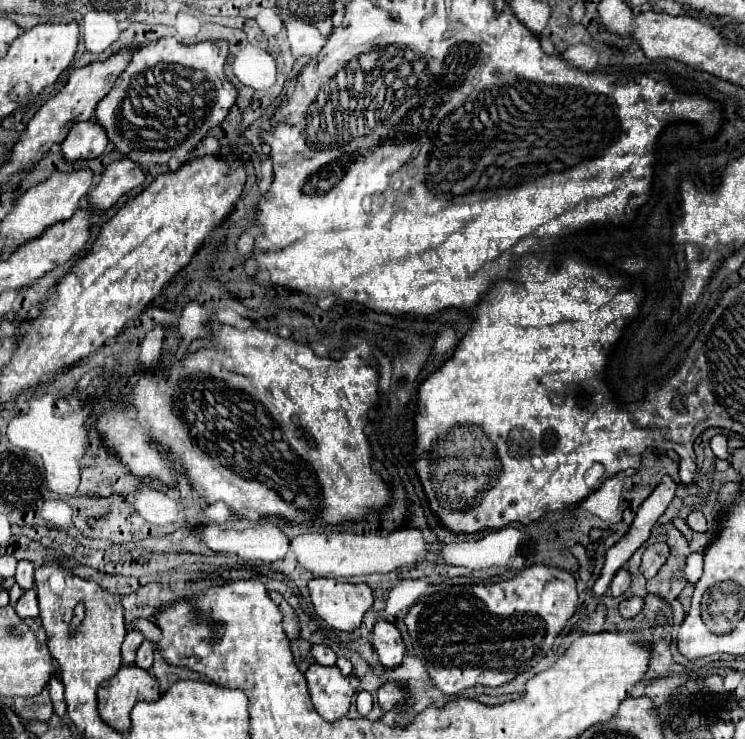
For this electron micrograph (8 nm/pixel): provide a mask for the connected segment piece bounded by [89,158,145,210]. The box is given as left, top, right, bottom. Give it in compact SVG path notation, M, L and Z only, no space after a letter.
M123 158L111 162L105 172L101 174L99 184L89 194L89 204L93 210L107 210L111 208L123 194L139 188L145 182L145 172L133 160Z

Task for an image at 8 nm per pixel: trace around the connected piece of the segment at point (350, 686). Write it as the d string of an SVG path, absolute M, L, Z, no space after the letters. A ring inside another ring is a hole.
M311 664L305 672L313 706L327 722L335 722L347 716L351 700L359 688L357 676L341 676L335 666Z

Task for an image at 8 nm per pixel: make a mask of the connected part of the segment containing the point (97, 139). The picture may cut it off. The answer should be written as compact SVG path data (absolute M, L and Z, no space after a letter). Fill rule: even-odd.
M95 120L77 122L71 126L67 138L61 144L65 160L79 160L79 158L97 158L107 148L109 140L105 130Z

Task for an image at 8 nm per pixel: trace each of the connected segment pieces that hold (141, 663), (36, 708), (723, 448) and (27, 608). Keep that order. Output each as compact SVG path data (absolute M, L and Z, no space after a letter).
M145 640L139 650L137 650L137 660L135 660L135 666L143 668L143 670L149 670L153 664L153 644L149 640Z
M49 686L43 688L41 694L37 696L31 696L31 698L15 698L13 700L15 704L15 712L19 718L23 720L51 720L51 716L55 714L53 712L53 702L49 698Z
M717 434L711 440L711 450L717 458L729 458L729 448L727 448L727 438L723 434Z
M35 590L23 592L23 596L21 596L21 598L17 600L17 604L15 604L15 612L17 612L21 618L37 618L37 616L39 616Z

